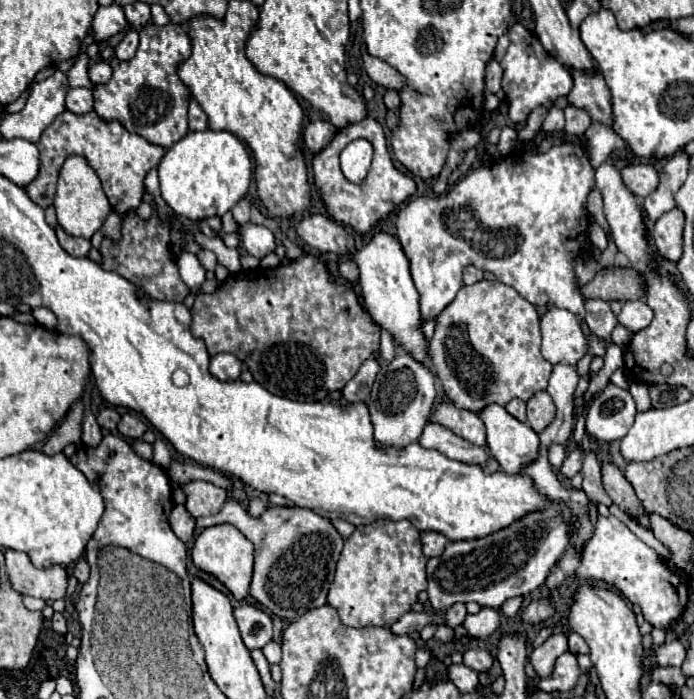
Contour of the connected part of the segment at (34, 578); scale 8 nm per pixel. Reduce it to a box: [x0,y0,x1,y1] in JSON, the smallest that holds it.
[6,549,68,601]

